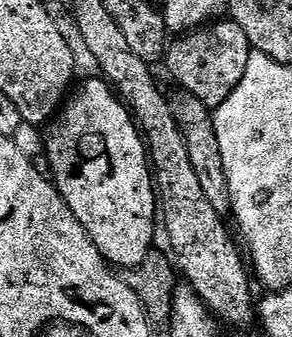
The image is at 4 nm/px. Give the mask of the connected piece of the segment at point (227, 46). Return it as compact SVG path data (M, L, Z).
M211 21L196 31L188 31L177 36L178 39L169 44L164 56L166 71L179 84L181 90L192 93L192 97L200 97L204 105L217 109L230 94L240 85L240 77L248 69L248 61L252 48L248 41L248 33L240 29L232 21Z

